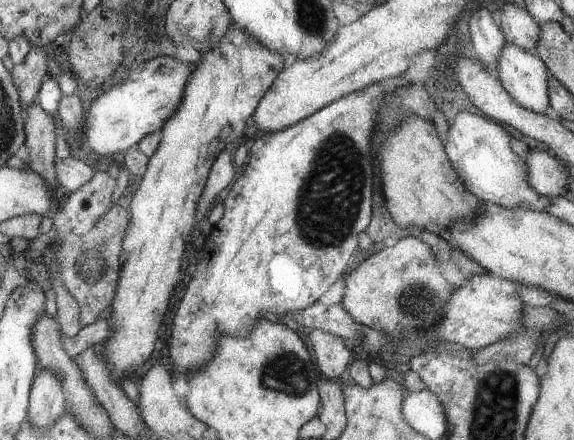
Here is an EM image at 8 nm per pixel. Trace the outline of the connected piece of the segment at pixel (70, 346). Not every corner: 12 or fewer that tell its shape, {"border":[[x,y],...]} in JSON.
{"border":[[107,313],[59,340],[67,356],[91,345],[101,347],[111,336]]}

